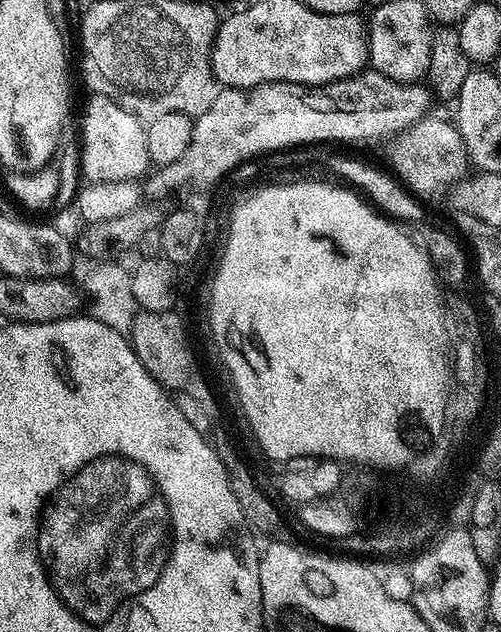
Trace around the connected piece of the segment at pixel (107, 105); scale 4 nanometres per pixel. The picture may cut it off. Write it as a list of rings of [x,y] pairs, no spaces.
[[[93,95],[84,108],[84,145],[80,148],[80,164],[88,182],[139,181],[150,172],[146,150],[146,124],[127,112],[118,102]]]

